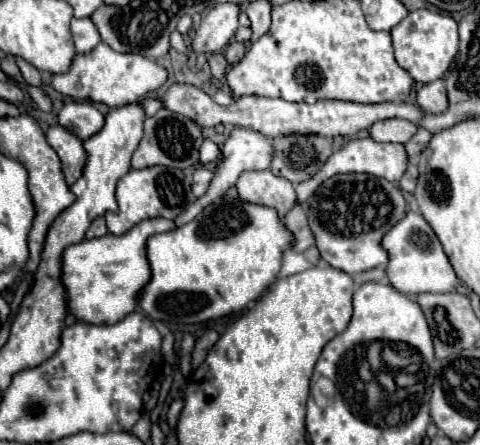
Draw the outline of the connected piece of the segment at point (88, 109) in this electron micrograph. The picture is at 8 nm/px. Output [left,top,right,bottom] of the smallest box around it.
[59,102,105,140]

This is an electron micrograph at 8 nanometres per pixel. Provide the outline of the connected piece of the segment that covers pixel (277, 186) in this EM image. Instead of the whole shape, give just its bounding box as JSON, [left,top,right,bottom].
[235,170,297,218]

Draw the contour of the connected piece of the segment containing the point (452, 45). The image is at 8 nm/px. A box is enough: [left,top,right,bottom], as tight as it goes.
[393,8,459,84]

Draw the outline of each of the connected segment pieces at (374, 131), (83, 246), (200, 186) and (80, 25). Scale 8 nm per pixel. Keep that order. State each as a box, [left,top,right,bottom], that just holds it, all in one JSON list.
[[369,118,417,144],[63,220,173,324],[193,166,213,196],[71,18,101,54]]

